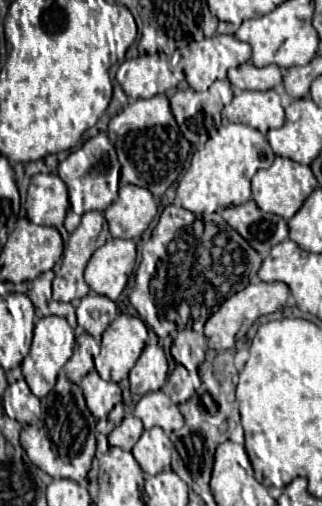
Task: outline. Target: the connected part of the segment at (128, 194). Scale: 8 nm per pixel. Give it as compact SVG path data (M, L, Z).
M122 185L118 199L104 211L112 237L140 239L158 213L150 191L134 185Z

